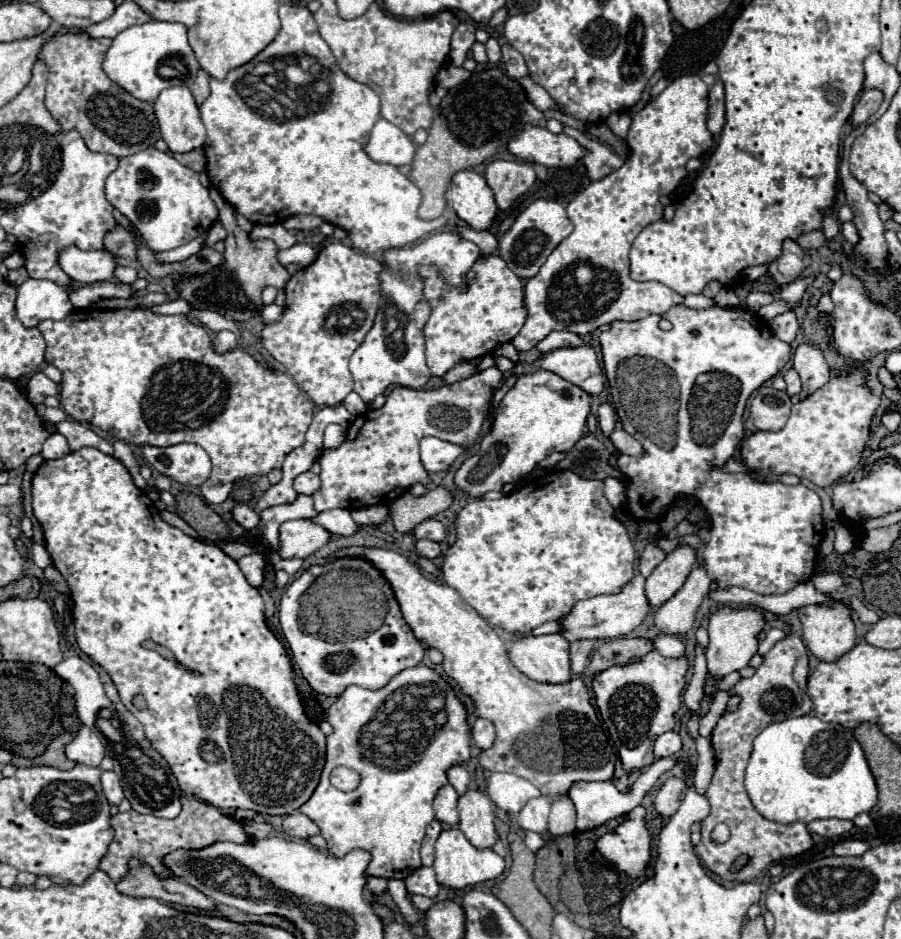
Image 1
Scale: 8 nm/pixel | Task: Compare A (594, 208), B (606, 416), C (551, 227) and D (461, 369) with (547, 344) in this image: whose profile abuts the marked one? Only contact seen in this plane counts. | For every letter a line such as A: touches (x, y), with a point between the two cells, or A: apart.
A: touches (559, 330)
B: apart
C: apart
D: apart

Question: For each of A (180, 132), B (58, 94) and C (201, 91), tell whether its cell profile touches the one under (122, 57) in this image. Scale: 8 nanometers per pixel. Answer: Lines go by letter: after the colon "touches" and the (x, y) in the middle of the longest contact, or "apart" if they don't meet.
A: touches (170, 87)
B: touches (117, 83)
C: touches (195, 78)

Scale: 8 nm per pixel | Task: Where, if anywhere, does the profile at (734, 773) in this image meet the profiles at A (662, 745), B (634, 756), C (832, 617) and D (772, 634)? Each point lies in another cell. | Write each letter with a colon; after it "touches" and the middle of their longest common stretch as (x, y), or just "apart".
A: apart
B: apart
C: touches (805, 645)
D: touches (775, 644)

